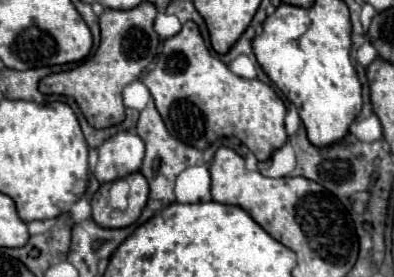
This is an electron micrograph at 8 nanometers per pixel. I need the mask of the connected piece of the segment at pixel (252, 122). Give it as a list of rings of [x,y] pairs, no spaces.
[[[187,21],[177,35],[169,37],[163,43],[161,55],[155,59],[155,69],[151,69],[141,81],[151,91],[155,107],[159,115],[163,117],[171,135],[175,135],[175,139],[191,147],[205,149],[205,145],[213,143],[219,137],[237,137],[249,147],[249,151],[257,157],[257,161],[267,161],[271,153],[287,141],[285,123],[283,123],[287,111],[285,111],[283,101],[277,97],[277,93],[269,85],[261,83],[259,79],[241,79],[233,75],[225,63],[221,63],[217,57],[209,53],[193,21]]]

